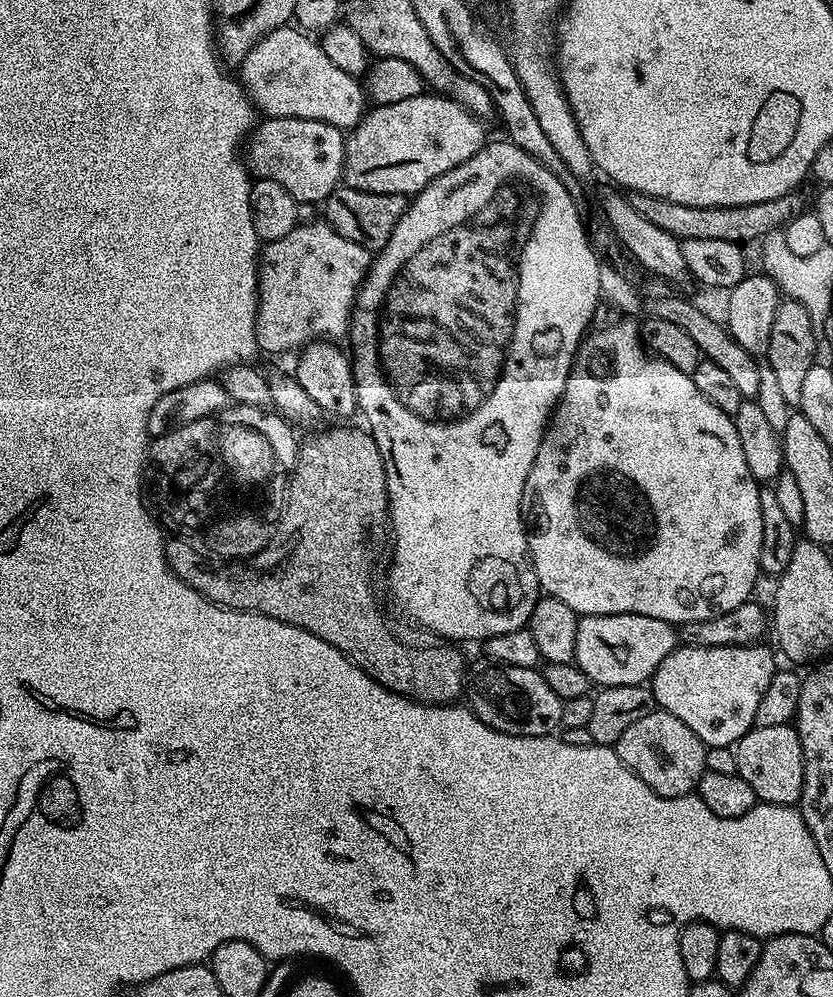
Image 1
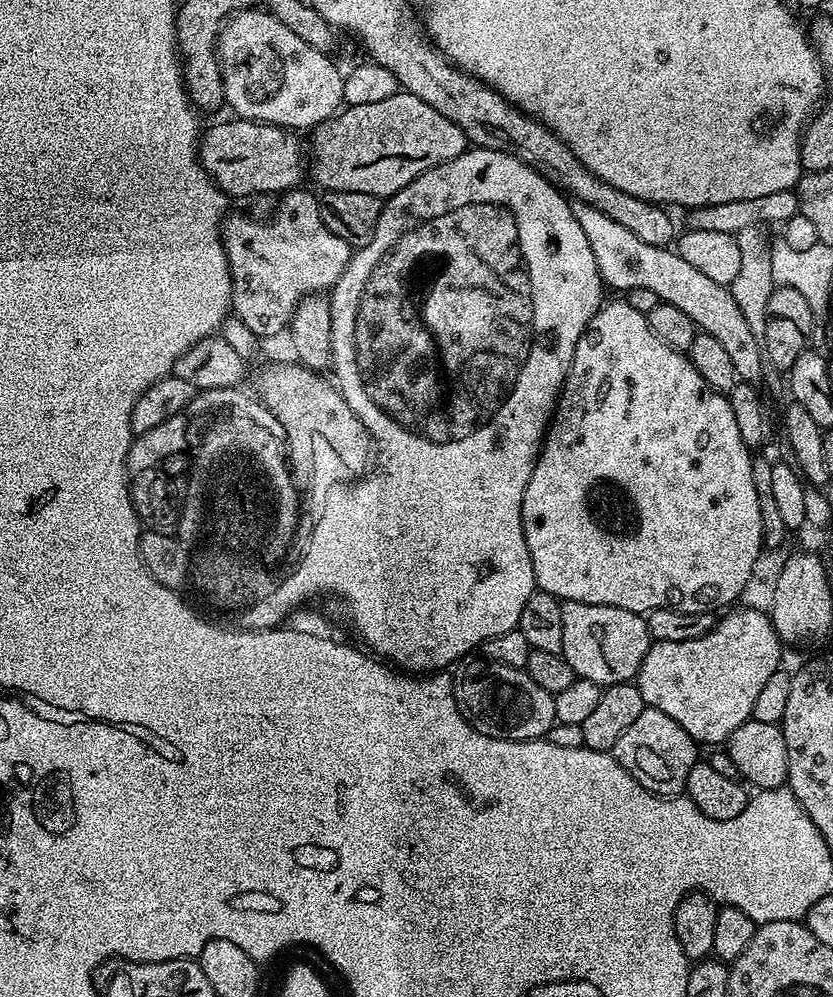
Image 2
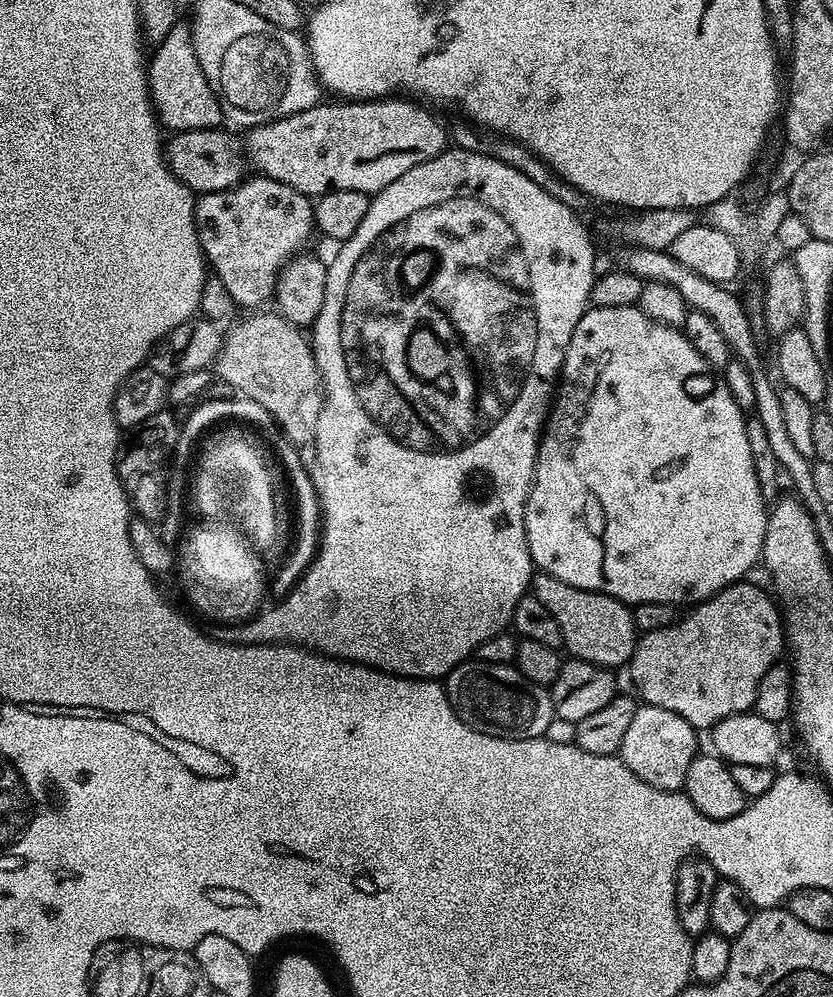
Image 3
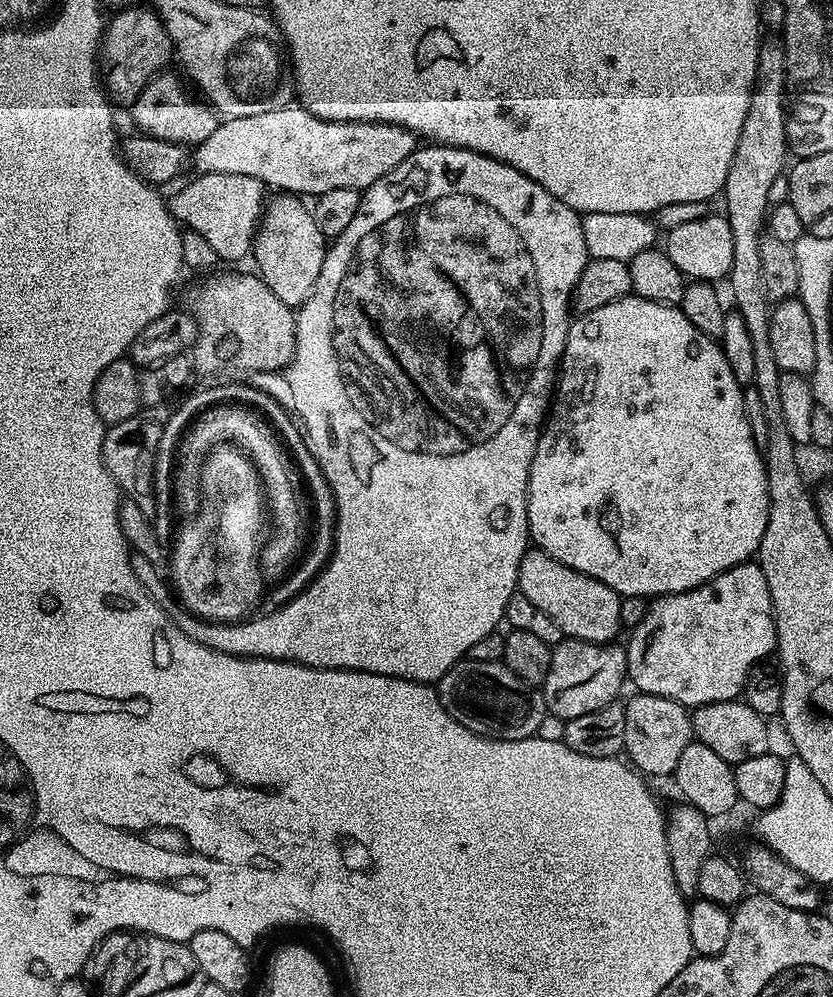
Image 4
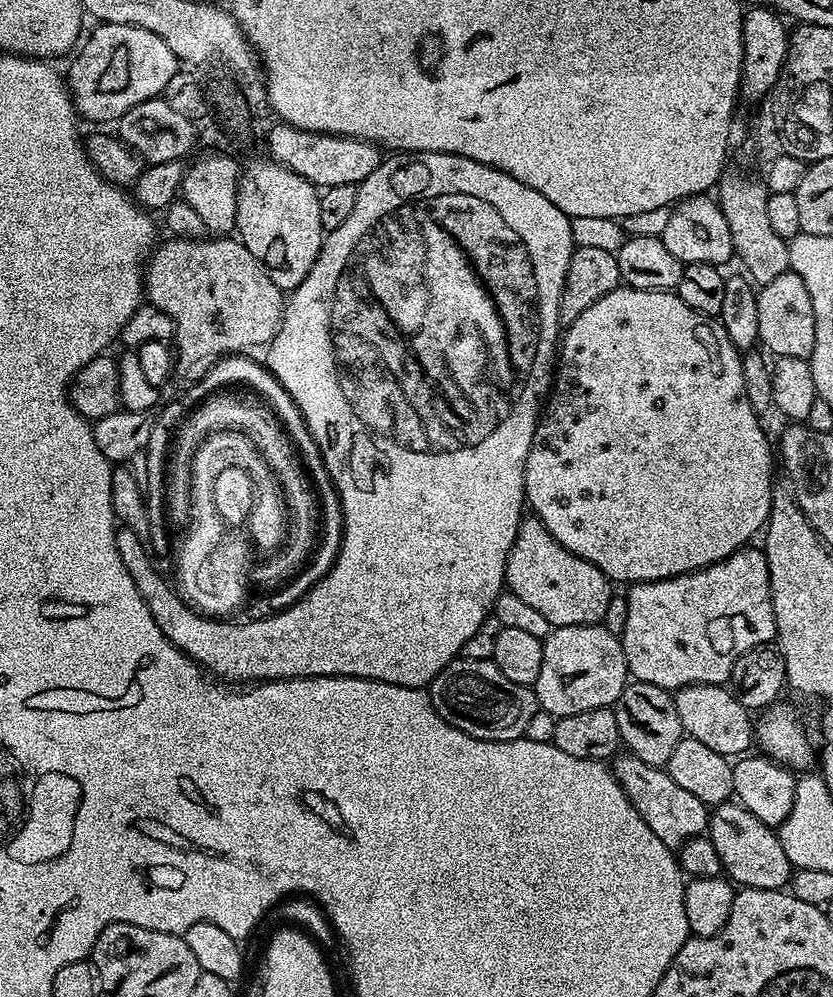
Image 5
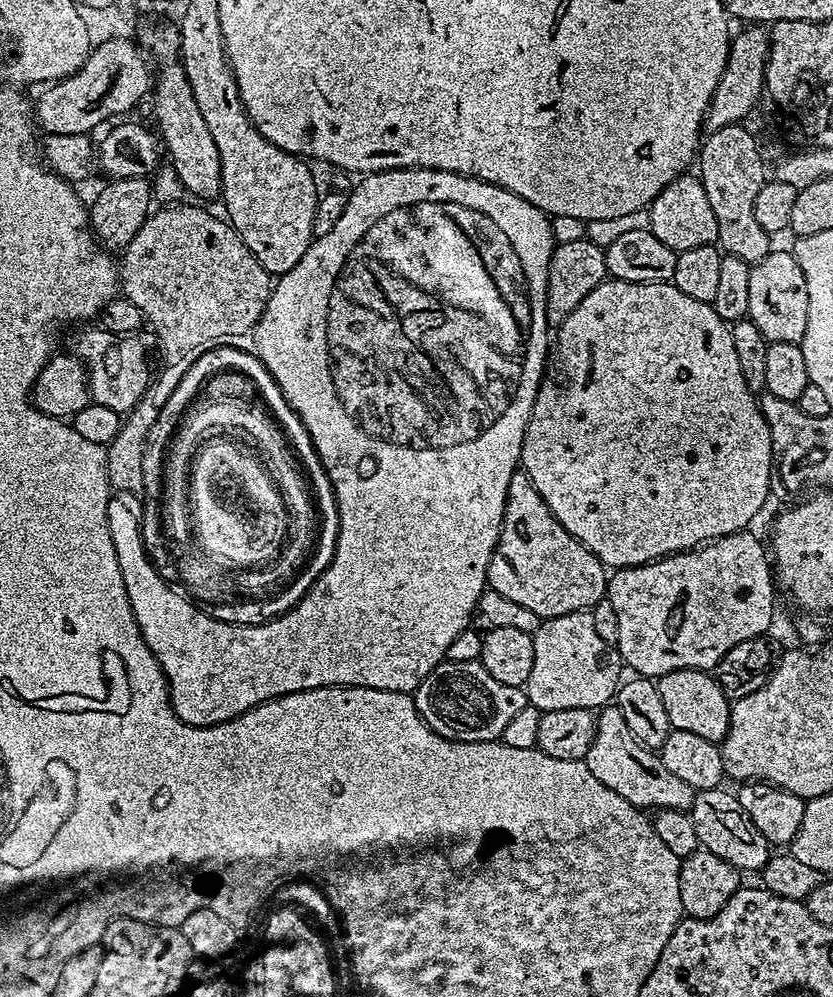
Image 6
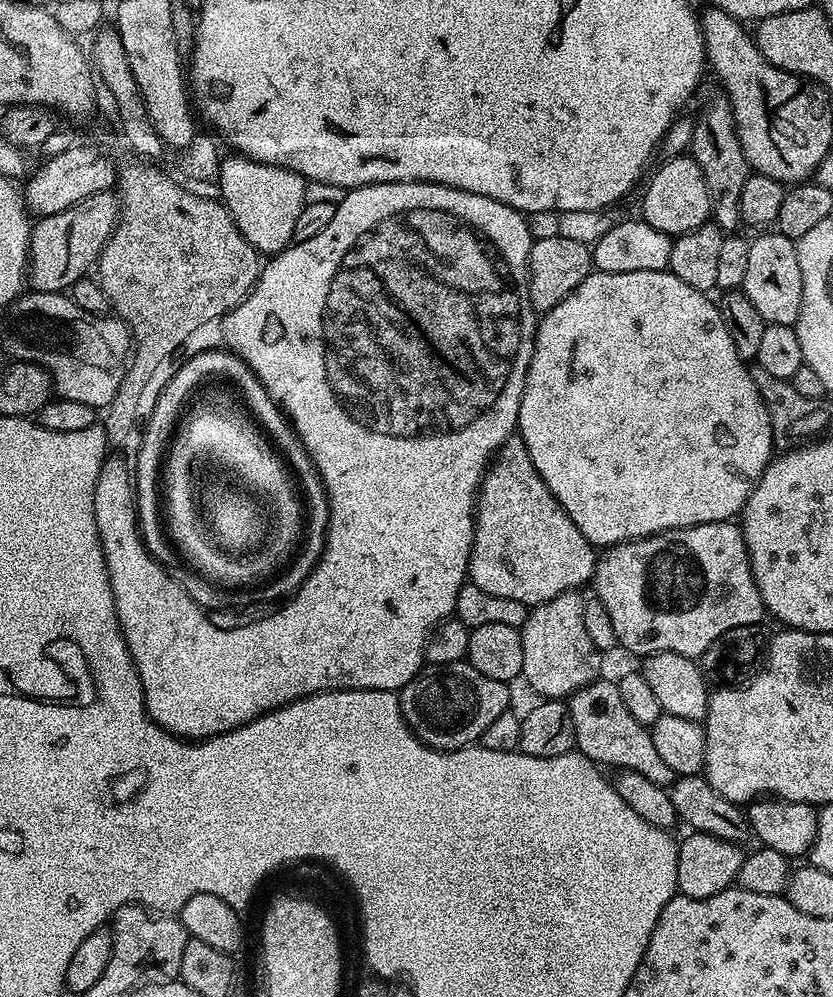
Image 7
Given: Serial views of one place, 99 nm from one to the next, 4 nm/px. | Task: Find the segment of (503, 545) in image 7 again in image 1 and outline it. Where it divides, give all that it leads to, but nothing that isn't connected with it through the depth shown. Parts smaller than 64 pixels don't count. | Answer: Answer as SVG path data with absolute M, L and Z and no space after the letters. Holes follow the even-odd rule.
M602 614L601 616L582 616L578 619L578 630L574 634L574 654L576 655L575 664L579 666L586 674L586 678L590 678L593 685L600 688L609 688L610 686L634 686L635 684L648 684L652 675L658 670L658 666L662 666L662 658L666 658L678 646L678 632L671 624L667 624L665 620L658 618L646 618L642 614Z

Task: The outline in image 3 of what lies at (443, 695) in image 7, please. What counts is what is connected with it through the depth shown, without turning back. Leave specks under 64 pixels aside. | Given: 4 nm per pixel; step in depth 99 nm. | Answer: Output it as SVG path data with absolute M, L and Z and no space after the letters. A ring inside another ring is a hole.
M469 658L446 677L448 701L453 710L474 730L507 740L543 737L554 715L547 687L530 682L515 666L491 664Z

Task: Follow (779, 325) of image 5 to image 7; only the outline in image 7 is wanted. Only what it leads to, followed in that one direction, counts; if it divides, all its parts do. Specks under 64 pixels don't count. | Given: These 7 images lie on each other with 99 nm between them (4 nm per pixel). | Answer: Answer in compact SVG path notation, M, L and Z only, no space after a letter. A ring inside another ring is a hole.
M764 230L751 237L750 259L742 293L750 300L765 324L795 325L802 306L802 266L798 266L796 241L786 238L779 230Z

